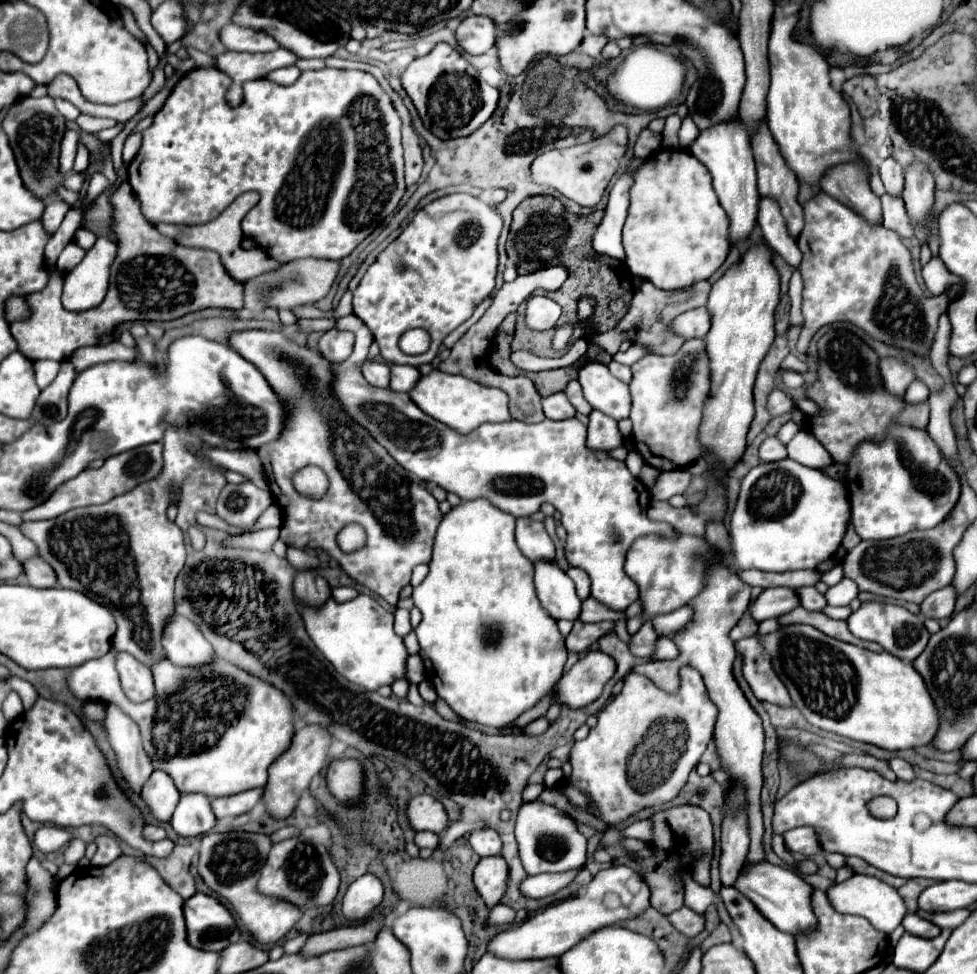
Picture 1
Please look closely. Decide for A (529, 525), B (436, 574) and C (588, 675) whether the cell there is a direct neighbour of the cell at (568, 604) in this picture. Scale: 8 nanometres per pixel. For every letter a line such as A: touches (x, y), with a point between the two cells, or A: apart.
A: touches (544, 558)
B: touches (537, 594)
C: apart

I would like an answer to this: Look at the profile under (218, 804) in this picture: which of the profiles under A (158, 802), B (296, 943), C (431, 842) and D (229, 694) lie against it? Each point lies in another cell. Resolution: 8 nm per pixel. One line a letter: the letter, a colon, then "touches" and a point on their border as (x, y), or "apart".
A: apart
B: apart
C: apart
D: touches (237, 792)

